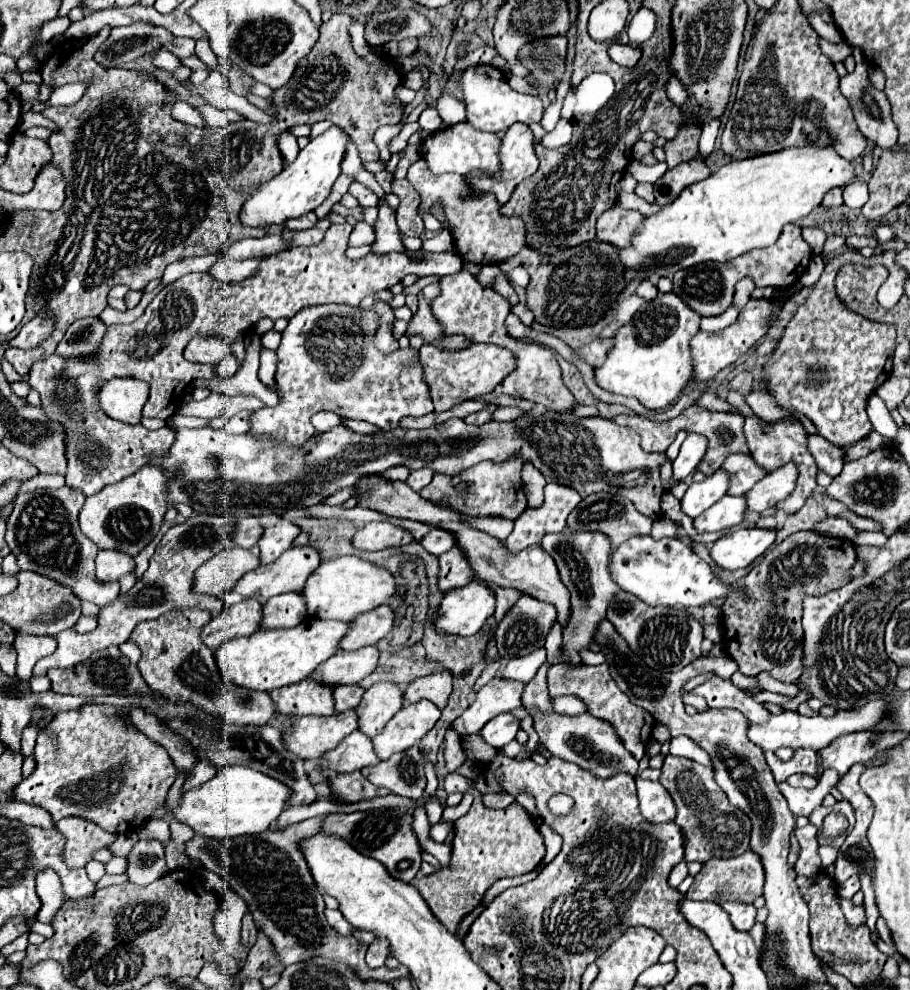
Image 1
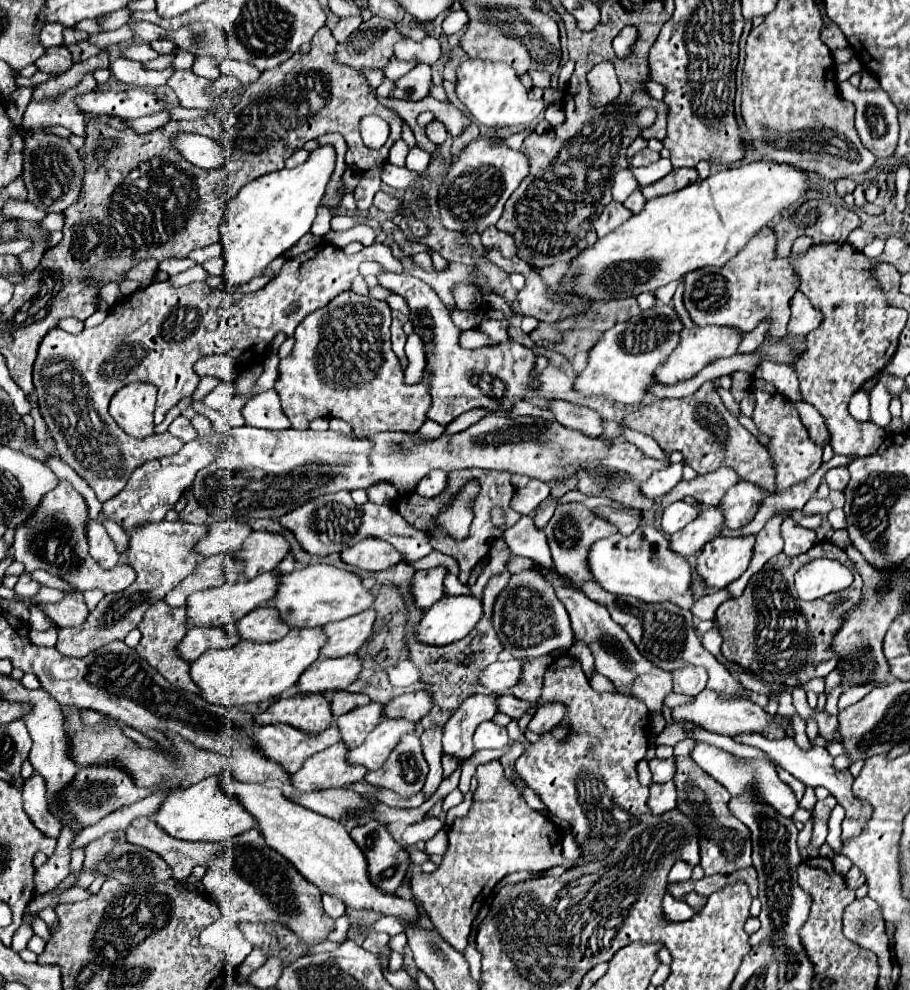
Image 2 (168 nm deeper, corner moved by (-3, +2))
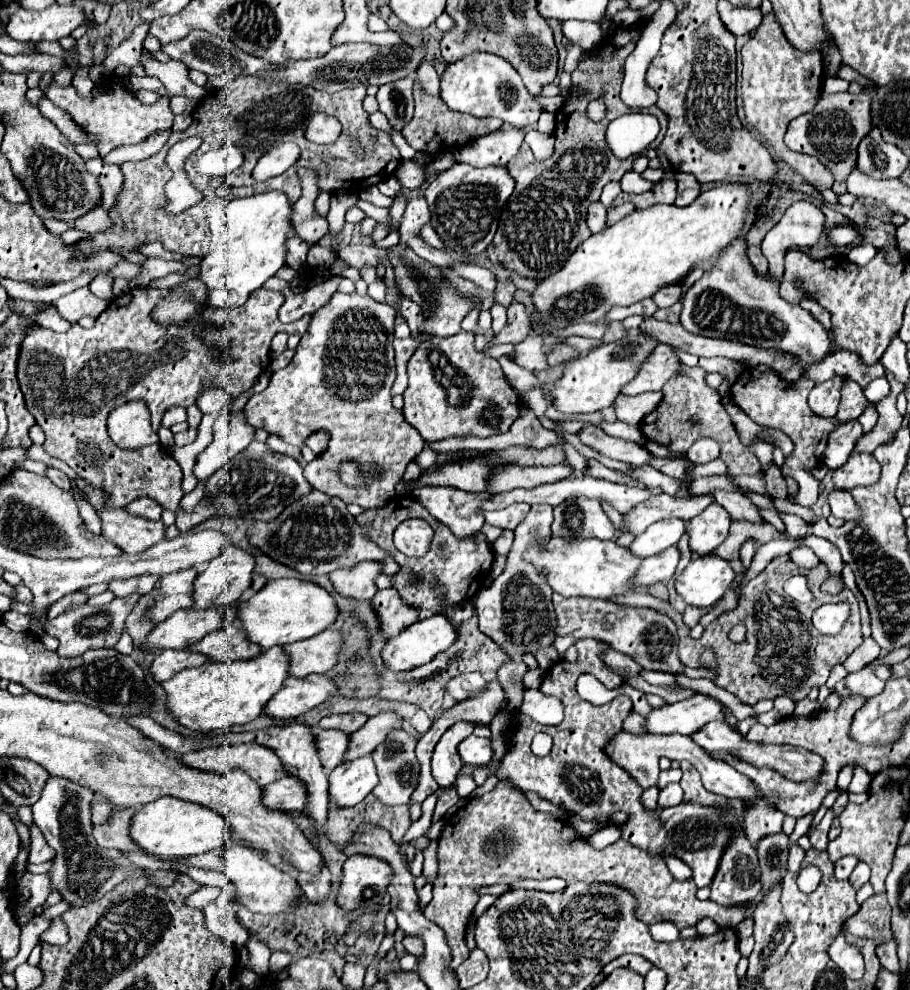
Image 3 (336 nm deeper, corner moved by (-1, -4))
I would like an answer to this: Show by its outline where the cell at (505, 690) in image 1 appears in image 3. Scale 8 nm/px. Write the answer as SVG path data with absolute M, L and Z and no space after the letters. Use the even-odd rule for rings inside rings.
M457 722L437 742L433 758L431 758L431 774L441 788L449 788L455 784L457 772L463 766L461 758L457 756L457 744L465 740L467 736L471 736L473 728L475 726L469 722Z

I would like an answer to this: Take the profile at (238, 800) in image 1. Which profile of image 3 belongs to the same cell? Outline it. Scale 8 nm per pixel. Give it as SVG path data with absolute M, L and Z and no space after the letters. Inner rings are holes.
M159 798L151 804L141 806L135 812L129 824L129 836L145 854L157 860L177 860L205 854L223 846L229 836L229 830L223 816L211 812L209 808L177 798Z

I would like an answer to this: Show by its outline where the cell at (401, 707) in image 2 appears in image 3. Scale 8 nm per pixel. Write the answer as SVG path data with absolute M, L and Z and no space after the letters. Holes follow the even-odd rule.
M381 712L379 716L369 718L361 730L351 734L349 752L345 752L343 762L357 760L361 756L371 754L397 724L399 724L399 718L393 712Z

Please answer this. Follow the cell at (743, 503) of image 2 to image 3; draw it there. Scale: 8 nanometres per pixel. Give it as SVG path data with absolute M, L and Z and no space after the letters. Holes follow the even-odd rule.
M709 504L699 516L687 522L685 532L689 534L689 550L697 556L707 556L717 548L729 534L729 514L719 504Z

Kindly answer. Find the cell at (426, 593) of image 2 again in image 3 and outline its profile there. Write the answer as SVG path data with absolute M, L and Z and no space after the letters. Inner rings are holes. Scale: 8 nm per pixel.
M377 590L371 598L371 608L381 624L383 636L393 638L399 632L403 632L407 626L417 622L417 610L411 606L405 606L397 590Z

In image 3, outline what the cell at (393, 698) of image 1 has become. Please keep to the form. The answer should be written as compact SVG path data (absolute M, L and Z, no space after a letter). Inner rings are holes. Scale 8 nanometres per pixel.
M317 726L313 728L313 736L315 736L319 756L321 756L321 764L325 772L331 772L343 760L343 754L349 744L349 734L341 730L323 730Z

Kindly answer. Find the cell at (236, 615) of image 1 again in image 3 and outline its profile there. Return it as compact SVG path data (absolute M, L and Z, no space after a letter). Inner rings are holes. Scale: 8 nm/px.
M163 650L151 662L149 674L153 676L155 682L165 682L171 676L175 676L177 672L181 672L185 668L195 668L201 664L205 664L205 656L201 656L201 654L187 652L187 650Z

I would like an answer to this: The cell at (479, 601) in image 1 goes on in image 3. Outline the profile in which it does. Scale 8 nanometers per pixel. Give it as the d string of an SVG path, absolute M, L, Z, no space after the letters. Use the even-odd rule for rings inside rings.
M437 614L437 616L431 616L429 620L415 622L405 632L401 632L399 636L389 638L381 650L381 658L389 670L403 672L403 670L417 668L417 666L431 662L439 652L447 650L455 640L457 640L457 628L453 624L449 624L449 620L445 616Z

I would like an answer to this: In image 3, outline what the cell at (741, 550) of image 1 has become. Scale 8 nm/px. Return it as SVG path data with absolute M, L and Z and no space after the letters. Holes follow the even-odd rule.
M713 554L697 556L691 558L687 568L675 578L675 590L687 606L707 608L723 596L733 578L735 572L727 560Z

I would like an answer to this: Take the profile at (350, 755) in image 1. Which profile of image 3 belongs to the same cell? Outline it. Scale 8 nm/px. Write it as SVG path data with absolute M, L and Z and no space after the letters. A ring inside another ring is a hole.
M285 776L273 784L267 784L263 788L261 800L263 800L263 806L269 810L301 812L305 806L305 788L297 778Z

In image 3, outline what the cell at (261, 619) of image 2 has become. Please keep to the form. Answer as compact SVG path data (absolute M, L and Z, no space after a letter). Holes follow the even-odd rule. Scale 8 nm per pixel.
M227 628L215 630L207 634L203 640L193 644L189 650L207 656L209 662L233 662L233 660L251 660L255 658L261 648L245 640L241 628Z

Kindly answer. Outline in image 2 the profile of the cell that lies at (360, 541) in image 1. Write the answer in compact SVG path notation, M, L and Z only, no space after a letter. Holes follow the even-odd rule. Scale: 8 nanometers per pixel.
M363 538L363 542L343 550L341 558L369 572L377 572L401 562L401 554L381 538Z

